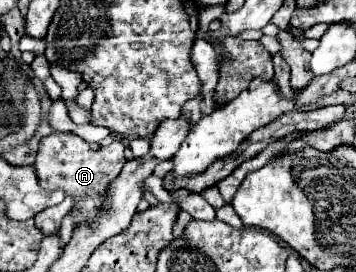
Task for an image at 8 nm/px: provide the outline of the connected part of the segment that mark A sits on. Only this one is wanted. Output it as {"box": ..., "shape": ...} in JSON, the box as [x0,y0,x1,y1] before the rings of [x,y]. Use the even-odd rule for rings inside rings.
{"box":[34,133,126,225],"shape":[[[52,133],[52,135],[42,137],[34,167],[36,167],[42,187],[46,187],[46,191],[64,189],[66,195],[72,195],[76,199],[74,207],[78,207],[78,201],[84,199],[80,205],[80,215],[76,217],[76,225],[80,225],[86,219],[92,219],[96,209],[102,207],[102,197],[104,197],[110,181],[124,167],[124,163],[126,163],[124,145],[120,140],[113,141],[110,148],[109,146],[101,147],[94,151],[90,147],[90,143],[84,141],[82,137],[78,137],[76,133]]]}

